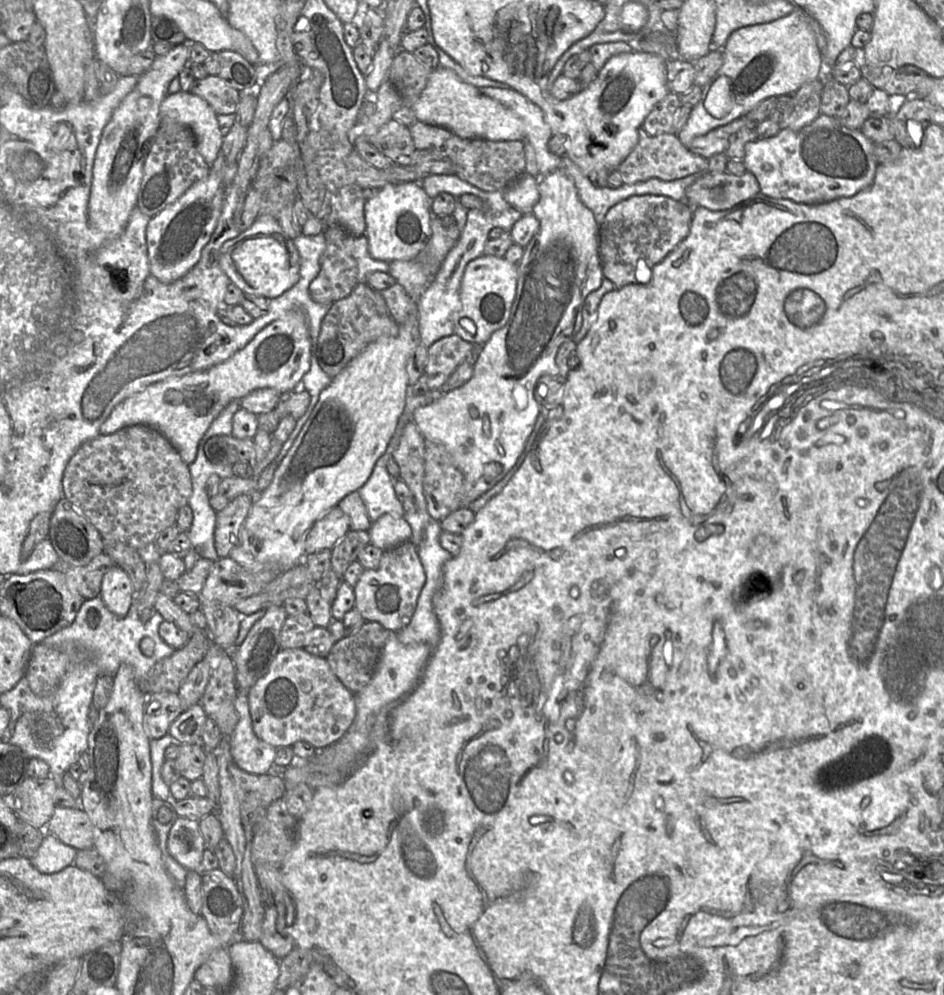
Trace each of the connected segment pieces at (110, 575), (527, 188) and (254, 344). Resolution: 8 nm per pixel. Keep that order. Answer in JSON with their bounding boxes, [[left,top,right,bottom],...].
[[100,565,133,617],[503,173,539,214],[100,309,313,465]]

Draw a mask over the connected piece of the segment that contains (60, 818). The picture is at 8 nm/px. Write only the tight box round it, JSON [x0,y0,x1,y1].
[45,806,94,850]

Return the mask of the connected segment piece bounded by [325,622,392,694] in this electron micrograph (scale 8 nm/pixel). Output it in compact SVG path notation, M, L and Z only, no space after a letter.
M365 622L355 634L342 637L333 644L325 659L335 676L351 693L359 692L370 681L391 633L377 622Z

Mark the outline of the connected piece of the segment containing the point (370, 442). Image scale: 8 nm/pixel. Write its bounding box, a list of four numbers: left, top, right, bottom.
[229,320,420,575]

